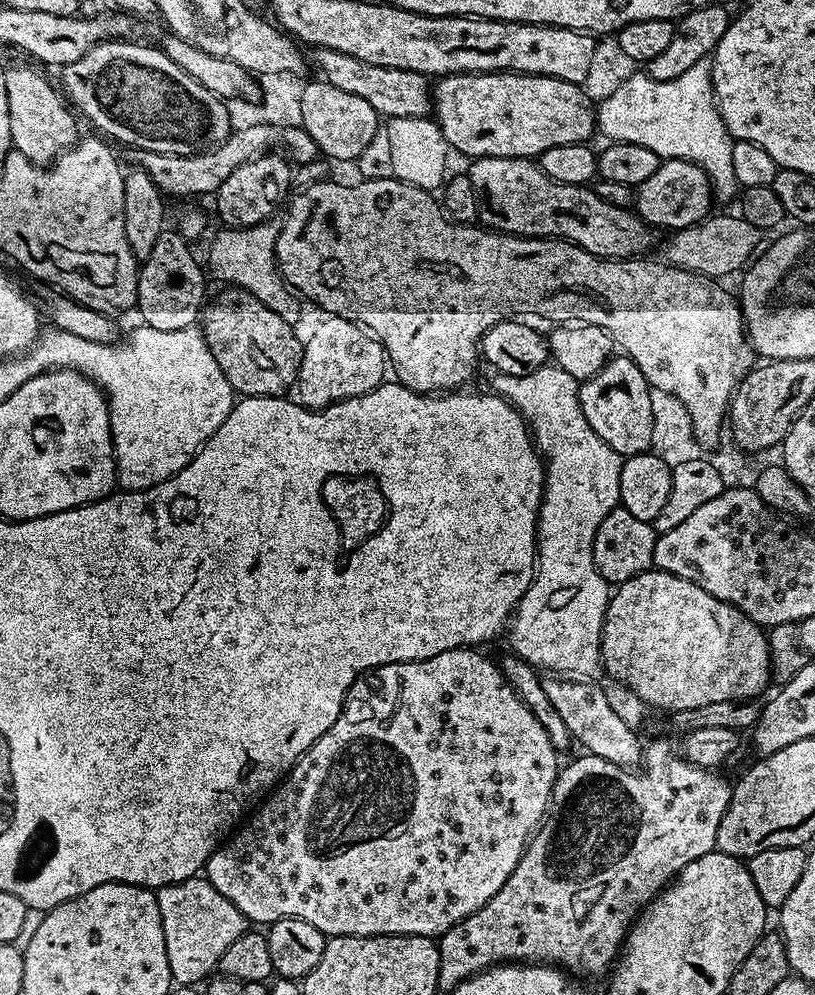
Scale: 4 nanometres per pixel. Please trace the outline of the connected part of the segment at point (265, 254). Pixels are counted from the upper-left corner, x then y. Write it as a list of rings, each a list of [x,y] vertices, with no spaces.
[[[265,222],[247,226],[224,226],[221,229],[208,248],[207,271],[224,280],[220,282],[225,285],[254,294],[258,302],[270,306],[270,310],[274,310],[274,314],[278,314],[278,318],[282,318],[287,324],[299,325],[301,301],[295,291],[286,287],[280,269],[276,267],[276,239],[280,233],[279,227],[275,223]]]

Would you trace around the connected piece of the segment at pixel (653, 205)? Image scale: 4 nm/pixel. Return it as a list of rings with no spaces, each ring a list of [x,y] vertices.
[[[685,160],[663,161],[656,173],[635,189],[636,215],[656,230],[679,230],[699,224],[713,211],[712,204],[714,205],[714,193],[710,178],[697,164]]]

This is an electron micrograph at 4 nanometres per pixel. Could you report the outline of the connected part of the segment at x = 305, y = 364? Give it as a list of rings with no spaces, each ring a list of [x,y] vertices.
[[[328,314],[323,319],[324,321],[309,334],[308,340],[306,336],[303,341],[304,353],[294,385],[295,399],[303,404],[305,408],[313,410],[323,410],[343,400],[358,398],[385,383],[386,380],[386,376],[384,376],[384,364],[386,368],[384,348],[371,332],[361,328],[352,320],[347,320],[341,316]]]

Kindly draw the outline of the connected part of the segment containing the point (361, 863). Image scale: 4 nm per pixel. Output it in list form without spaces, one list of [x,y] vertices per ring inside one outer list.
[[[468,646],[455,648],[449,652],[438,654],[434,658],[411,660],[409,664],[381,664],[380,667],[356,677],[356,681],[348,688],[348,694],[344,698],[344,708],[338,714],[334,726],[330,726],[330,730],[326,730],[326,734],[322,734],[322,738],[318,738],[318,742],[314,742],[314,746],[310,746],[310,750],[301,754],[292,771],[277,783],[274,791],[269,795],[273,796],[264,805],[262,805],[263,803],[259,805],[260,813],[248,825],[245,823],[227,843],[217,848],[216,853],[208,859],[207,880],[214,886],[214,890],[218,890],[218,894],[222,894],[222,898],[230,898],[230,902],[234,902],[234,906],[238,906],[245,921],[252,923],[253,920],[256,923],[253,925],[256,926],[271,926],[282,918],[298,918],[302,922],[310,922],[310,926],[314,926],[328,938],[334,936],[431,936],[439,938],[451,930],[455,924],[462,922],[462,918],[466,918],[470,914],[474,914],[474,910],[486,906],[486,902],[490,902],[490,898],[494,898],[494,894],[498,894],[498,890],[502,890],[506,878],[510,878],[514,866],[518,866],[525,846],[532,839],[532,833],[539,828],[540,823],[544,820],[544,815],[548,813],[548,803],[552,797],[552,787],[558,771],[558,763],[556,764],[558,749],[550,742],[546,730],[542,730],[538,718],[534,718],[534,714],[524,705],[520,695],[512,689],[501,667],[497,663],[495,665],[492,661],[487,660],[480,652],[483,651],[473,650]]]

